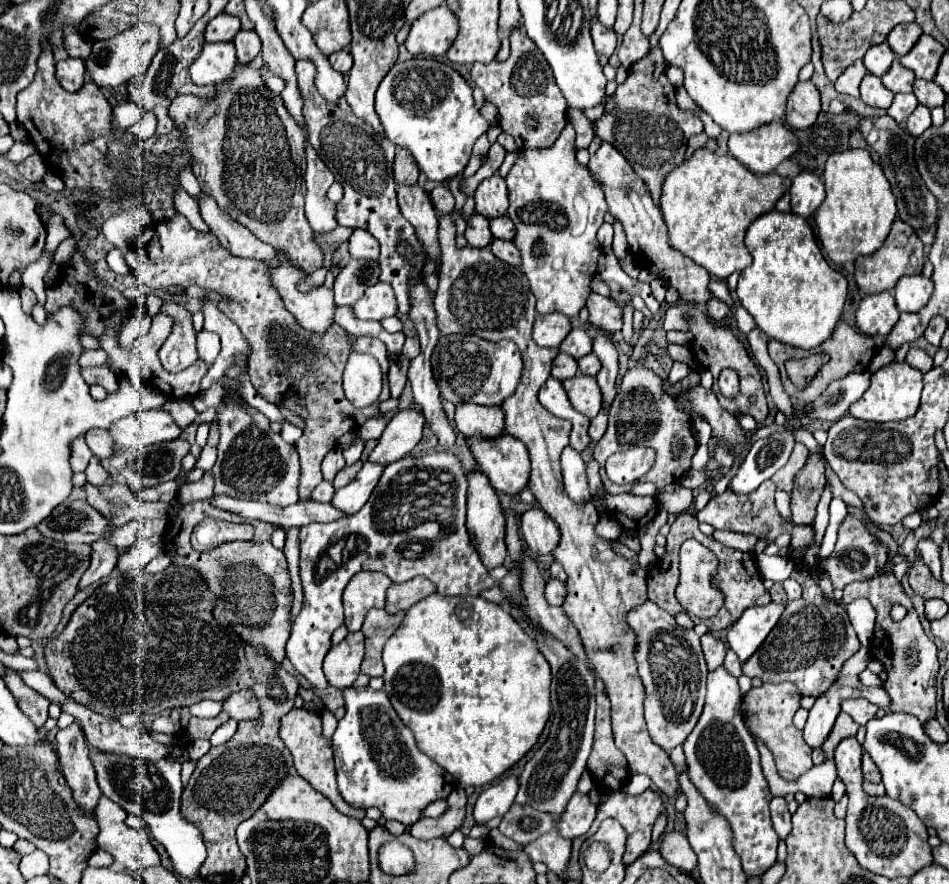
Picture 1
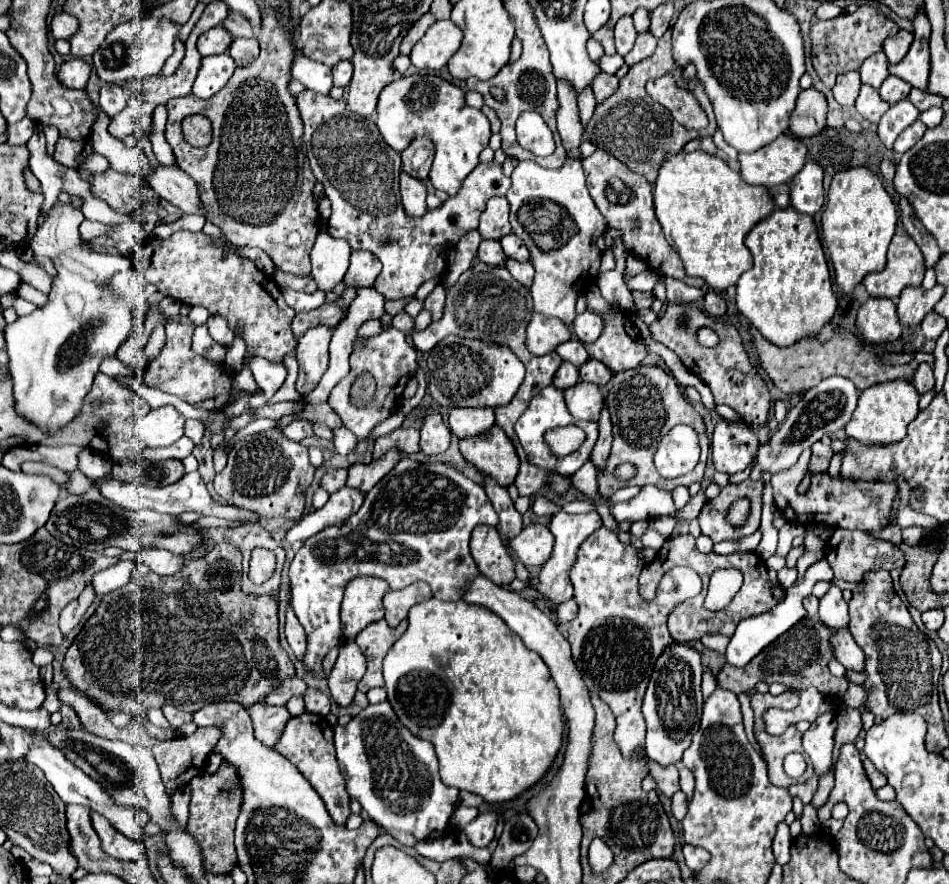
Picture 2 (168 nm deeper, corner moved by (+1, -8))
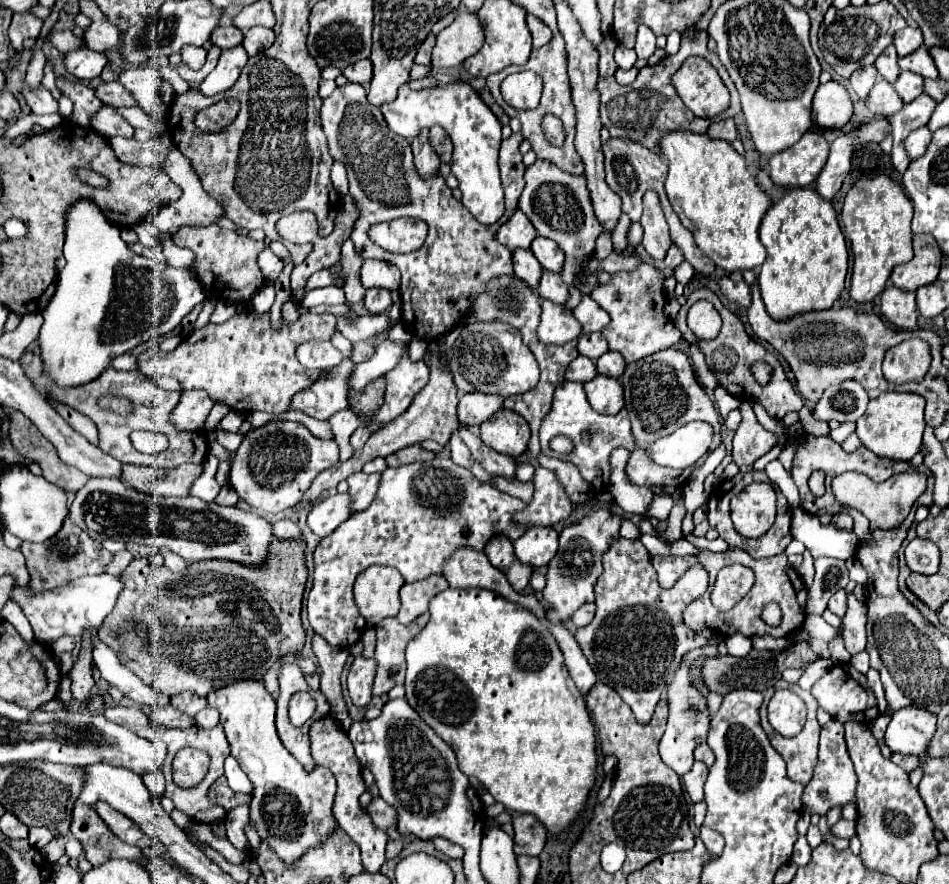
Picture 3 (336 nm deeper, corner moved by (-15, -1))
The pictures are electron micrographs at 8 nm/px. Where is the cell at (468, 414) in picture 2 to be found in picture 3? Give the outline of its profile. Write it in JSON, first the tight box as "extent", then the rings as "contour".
{"extent":[458,394,502,426],"contour":[[[462,394],[458,402],[458,420],[466,426],[480,426],[502,408],[502,398],[492,394]]]}

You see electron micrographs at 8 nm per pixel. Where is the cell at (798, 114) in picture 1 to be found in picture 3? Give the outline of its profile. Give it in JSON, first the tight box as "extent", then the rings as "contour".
{"extent":[812,80,852,128],"contour":[[[830,80],[820,84],[812,104],[812,116],[822,128],[842,128],[852,116],[852,100],[844,86]]]}

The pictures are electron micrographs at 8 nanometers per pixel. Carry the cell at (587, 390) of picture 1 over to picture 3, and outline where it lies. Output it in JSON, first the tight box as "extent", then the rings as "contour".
{"extent":[584,376,624,414],"contour":[[[596,376],[584,384],[590,406],[602,414],[618,414],[624,408],[624,392],[620,380],[608,376]]]}

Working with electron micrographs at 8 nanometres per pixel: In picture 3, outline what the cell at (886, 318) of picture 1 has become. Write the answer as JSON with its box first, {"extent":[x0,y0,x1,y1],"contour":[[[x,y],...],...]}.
{"extent":[880,286,916,330],"contour":[[[886,286],[880,294],[880,310],[884,318],[900,330],[916,328],[916,298],[914,292],[900,290],[896,286]]]}

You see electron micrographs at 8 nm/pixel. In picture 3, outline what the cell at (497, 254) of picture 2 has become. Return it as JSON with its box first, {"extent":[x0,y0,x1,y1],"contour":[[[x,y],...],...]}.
{"extent":[512,250,542,290],"contour":[[[512,250],[512,264],[514,264],[514,274],[536,290],[542,274],[542,266],[536,260],[536,256],[530,250]]]}

